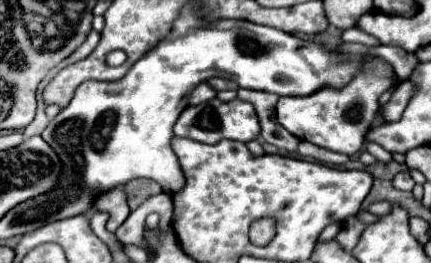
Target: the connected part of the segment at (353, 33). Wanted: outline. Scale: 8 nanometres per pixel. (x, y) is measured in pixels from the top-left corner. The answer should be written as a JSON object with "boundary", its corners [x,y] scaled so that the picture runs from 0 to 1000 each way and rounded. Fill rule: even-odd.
{"boundary":[[[817,103],[817,110],[798,118],[798,125],[794,125],[794,141],[798,141],[798,156],[803,156],[803,163],[840,163],[840,171],[849,171],[849,179],[877,179],[877,171],[882,171],[872,141],[863,141],[863,133],[854,133],[854,125],[845,125],[845,118],[840,118],[840,110],[831,110],[831,103]]]}

